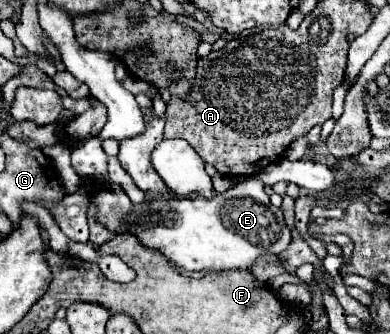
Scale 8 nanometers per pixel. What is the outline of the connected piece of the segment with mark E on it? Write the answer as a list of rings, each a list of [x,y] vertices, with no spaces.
[[[246,178],[240,180],[234,188],[226,190],[224,194],[216,194],[216,198],[154,198],[146,200],[140,206],[132,206],[124,190],[116,184],[110,184],[108,188],[100,190],[96,194],[96,204],[98,204],[98,216],[104,226],[110,230],[120,230],[120,232],[132,232],[144,242],[144,246],[152,246],[160,250],[170,262],[180,270],[184,276],[192,278],[202,278],[210,272],[222,272],[222,270],[244,270],[250,272],[258,256],[264,254],[280,254],[288,248],[290,244],[290,228],[284,222],[282,210],[272,206],[268,200],[268,194],[264,192],[264,184],[258,178]]]

